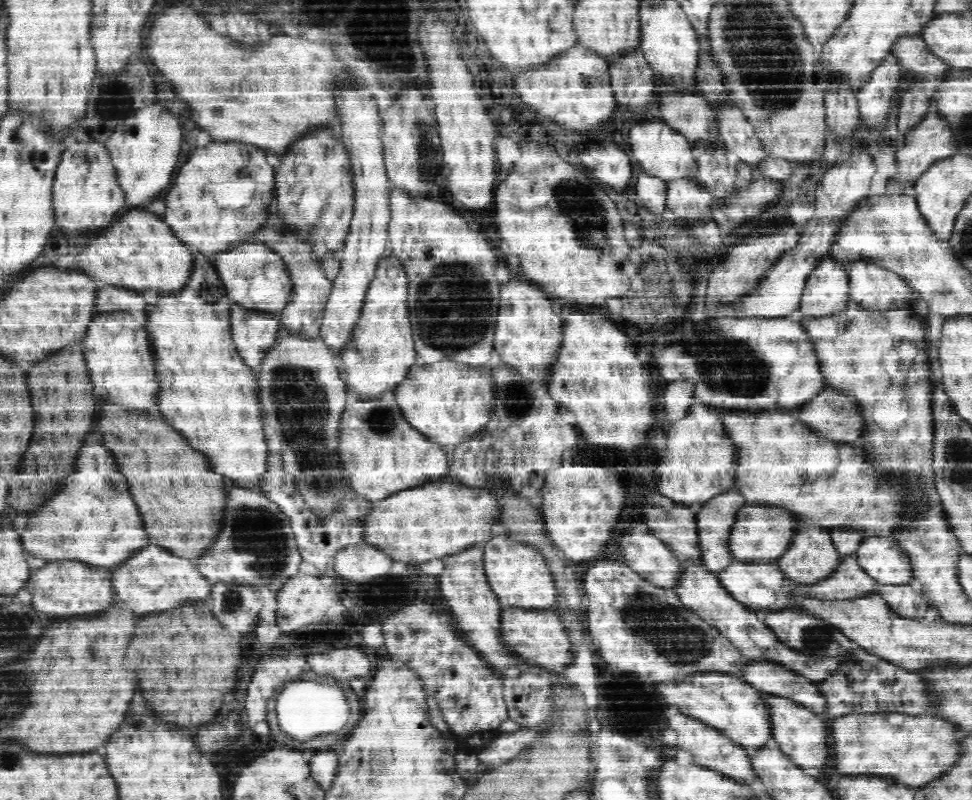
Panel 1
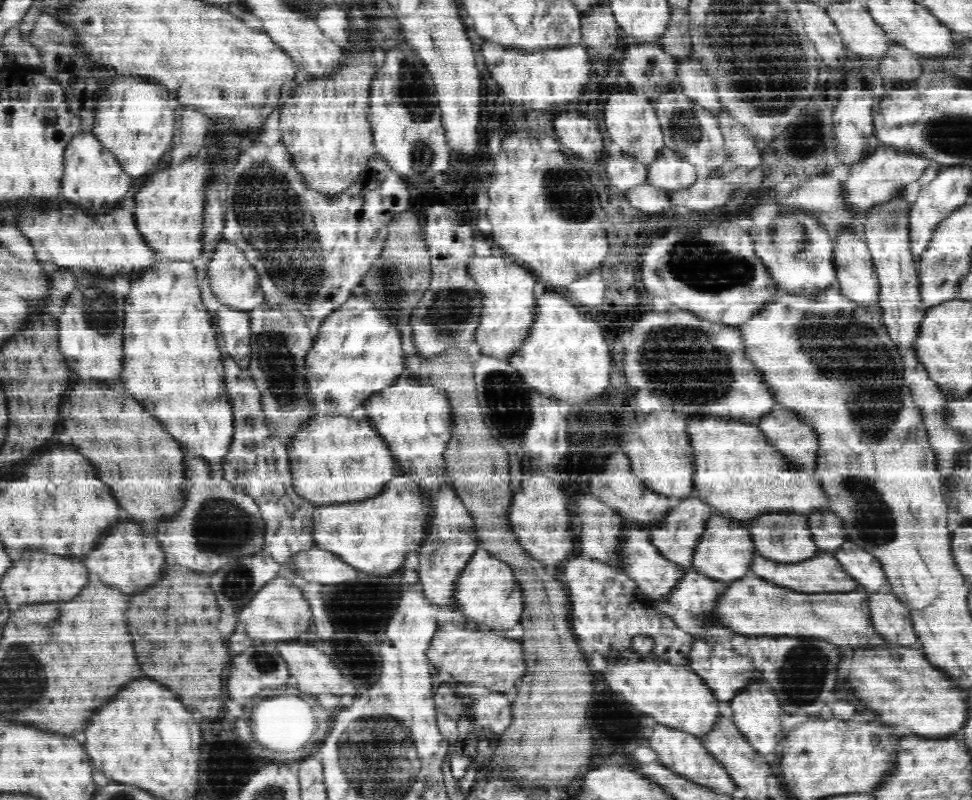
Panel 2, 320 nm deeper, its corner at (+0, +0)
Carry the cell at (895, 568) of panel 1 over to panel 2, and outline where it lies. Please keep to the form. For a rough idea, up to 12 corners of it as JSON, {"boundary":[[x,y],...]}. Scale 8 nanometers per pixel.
{"boundary":[[846,542],[834,554],[850,576],[880,591],[888,582],[880,560]]}

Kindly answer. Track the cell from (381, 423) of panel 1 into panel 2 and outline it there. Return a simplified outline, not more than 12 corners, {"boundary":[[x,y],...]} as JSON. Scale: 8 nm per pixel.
{"boundary":[[318,413],[290,444],[318,507],[374,498],[399,471],[368,416]]}

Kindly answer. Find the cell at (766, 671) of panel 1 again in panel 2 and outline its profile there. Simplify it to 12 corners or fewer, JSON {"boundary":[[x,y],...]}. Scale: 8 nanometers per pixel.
{"boundary":[[698,639],[688,668],[730,702],[767,685],[748,653]]}

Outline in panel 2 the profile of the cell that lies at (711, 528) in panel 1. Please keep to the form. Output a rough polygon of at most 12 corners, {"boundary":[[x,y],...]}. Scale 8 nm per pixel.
{"boundary":[[681,499],[651,532],[664,557],[692,567],[712,505]]}

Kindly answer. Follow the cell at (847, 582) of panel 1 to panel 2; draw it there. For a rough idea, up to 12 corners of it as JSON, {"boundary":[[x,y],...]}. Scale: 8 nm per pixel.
{"boundary":[[832,554],[808,564],[756,558],[751,573],[798,592],[856,590]]}

